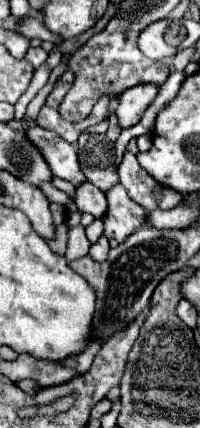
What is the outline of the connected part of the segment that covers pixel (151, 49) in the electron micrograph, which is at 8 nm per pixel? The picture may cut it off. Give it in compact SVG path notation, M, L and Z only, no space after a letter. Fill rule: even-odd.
M163 19L163 21L157 21L157 23L149 25L149 29L145 29L145 33L141 33L139 49L145 57L161 61L161 59L173 57L179 51L179 47L173 47L165 41L165 33L167 33L169 25L171 25L171 21Z

